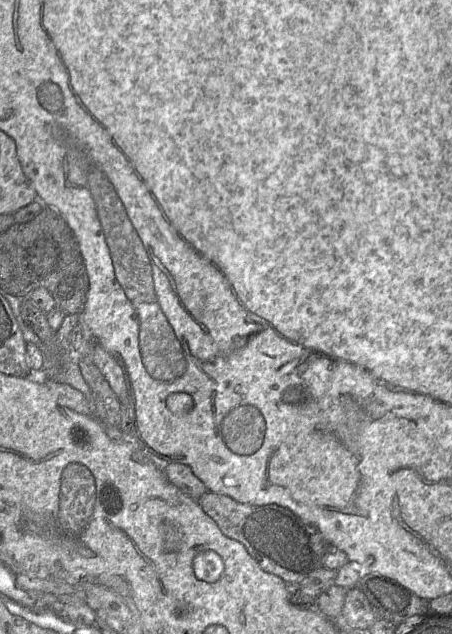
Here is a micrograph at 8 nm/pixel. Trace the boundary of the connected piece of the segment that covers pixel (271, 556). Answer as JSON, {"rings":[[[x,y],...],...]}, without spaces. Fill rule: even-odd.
{"rings":[[[211,491],[197,502],[225,536],[246,548],[262,570],[280,577],[289,586],[298,587],[313,571],[323,567],[322,557],[328,543],[316,527],[305,523],[289,509],[278,505],[243,504]]]}

